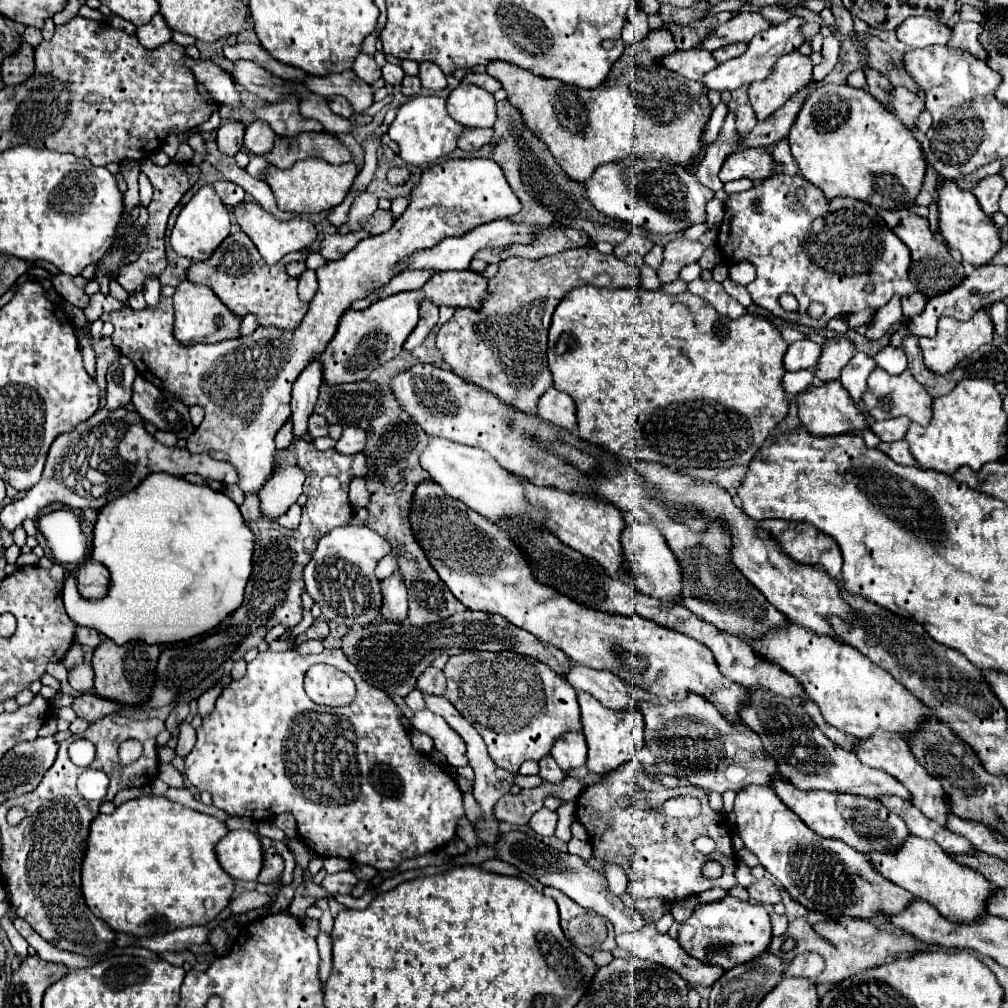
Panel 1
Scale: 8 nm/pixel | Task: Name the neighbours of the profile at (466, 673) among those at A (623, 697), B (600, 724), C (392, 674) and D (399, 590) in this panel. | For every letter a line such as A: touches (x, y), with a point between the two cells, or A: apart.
A: touches (571, 684)
B: touches (579, 709)
C: touches (514, 652)
D: apart

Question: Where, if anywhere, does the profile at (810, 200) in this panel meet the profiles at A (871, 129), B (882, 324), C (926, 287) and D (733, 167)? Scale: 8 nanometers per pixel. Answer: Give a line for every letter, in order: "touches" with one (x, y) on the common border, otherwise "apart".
A: touches (837, 196)
B: touches (888, 301)
C: touches (910, 257)
D: touches (766, 177)

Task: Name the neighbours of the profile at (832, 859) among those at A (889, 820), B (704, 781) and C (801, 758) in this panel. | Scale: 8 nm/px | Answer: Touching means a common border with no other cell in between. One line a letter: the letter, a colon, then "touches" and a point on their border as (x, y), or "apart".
A: touches (812, 829)
B: touches (754, 784)
C: apart

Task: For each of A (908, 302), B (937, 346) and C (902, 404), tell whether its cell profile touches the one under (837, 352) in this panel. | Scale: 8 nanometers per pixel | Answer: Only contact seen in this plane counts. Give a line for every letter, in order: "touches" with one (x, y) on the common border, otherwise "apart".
A: apart
B: apart
C: apart

